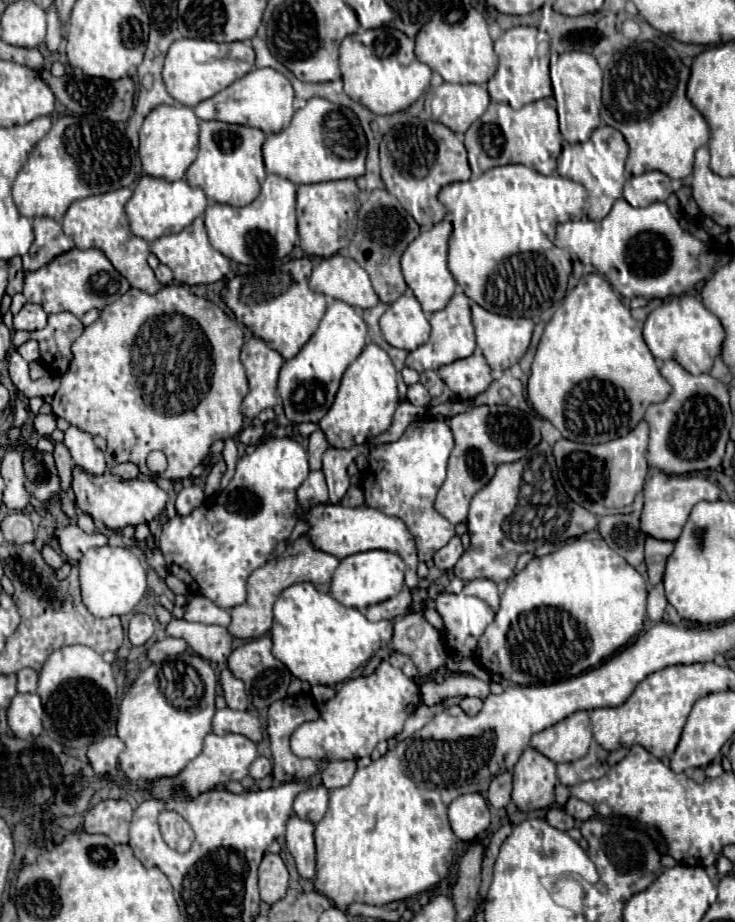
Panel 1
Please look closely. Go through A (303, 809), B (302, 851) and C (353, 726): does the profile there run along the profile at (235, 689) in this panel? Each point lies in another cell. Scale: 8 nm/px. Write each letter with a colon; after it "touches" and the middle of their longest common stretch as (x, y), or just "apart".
A: apart
B: apart
C: apart

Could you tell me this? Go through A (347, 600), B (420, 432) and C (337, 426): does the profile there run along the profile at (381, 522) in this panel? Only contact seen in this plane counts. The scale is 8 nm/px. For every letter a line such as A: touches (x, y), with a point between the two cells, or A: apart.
A: touches (386, 551)
B: touches (402, 521)
C: apart

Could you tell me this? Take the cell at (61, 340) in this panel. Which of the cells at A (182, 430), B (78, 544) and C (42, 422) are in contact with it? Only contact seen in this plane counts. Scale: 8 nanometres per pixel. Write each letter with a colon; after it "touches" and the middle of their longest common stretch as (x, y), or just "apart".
A: touches (72, 352)
B: apart
C: apart

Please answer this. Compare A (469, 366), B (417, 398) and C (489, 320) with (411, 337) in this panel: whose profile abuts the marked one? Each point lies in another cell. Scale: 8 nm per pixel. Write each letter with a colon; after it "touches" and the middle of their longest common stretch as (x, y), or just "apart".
A: apart
B: apart
C: apart

